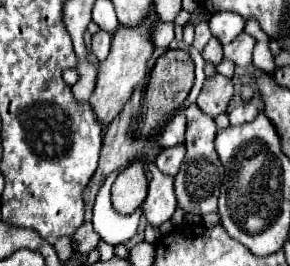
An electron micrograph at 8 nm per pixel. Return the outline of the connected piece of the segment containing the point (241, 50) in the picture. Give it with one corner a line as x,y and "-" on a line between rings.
242,32
234,42
228,46
222,46
224,58
232,60
236,66
250,66
252,64
252,50
254,50
254,38

